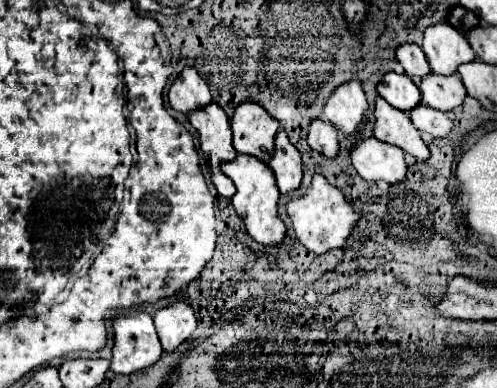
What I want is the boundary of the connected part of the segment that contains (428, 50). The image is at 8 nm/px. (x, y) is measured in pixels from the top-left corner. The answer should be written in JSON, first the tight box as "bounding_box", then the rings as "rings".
{"bounding_box":[422,23,476,75],"rings":[[[448,23],[428,27],[428,31],[424,33],[422,49],[428,57],[432,73],[438,75],[454,75],[458,65],[476,59],[468,39]]]}

